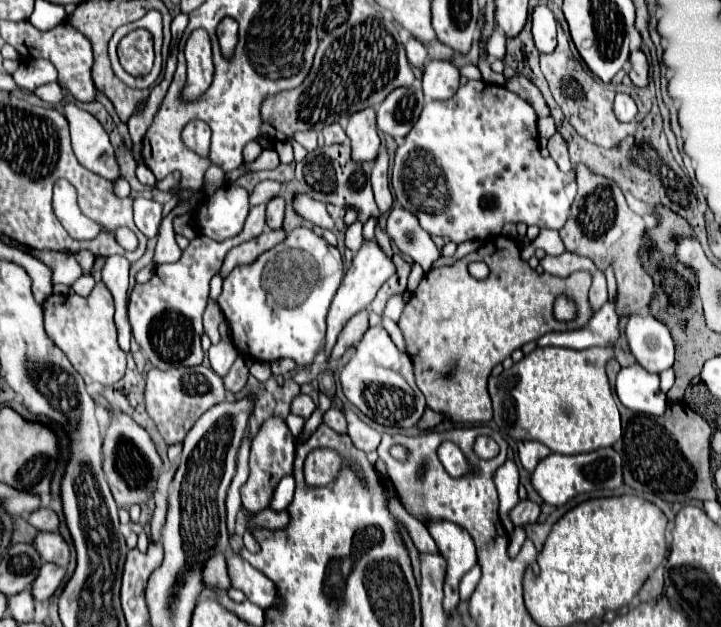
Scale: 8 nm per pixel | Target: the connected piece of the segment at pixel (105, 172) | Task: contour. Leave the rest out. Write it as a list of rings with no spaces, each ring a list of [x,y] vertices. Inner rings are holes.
[[[74,103],[64,105],[64,115],[70,123],[72,149],[80,165],[84,165],[86,169],[94,171],[96,175],[108,181],[118,179],[120,169],[102,123],[88,111],[76,107]]]

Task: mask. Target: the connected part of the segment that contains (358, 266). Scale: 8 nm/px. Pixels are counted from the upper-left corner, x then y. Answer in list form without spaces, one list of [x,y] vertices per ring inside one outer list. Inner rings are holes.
[[[366,239],[360,247],[360,251],[354,253],[354,259],[352,259],[352,267],[346,271],[344,279],[342,279],[342,285],[330,305],[330,311],[328,311],[328,331],[326,331],[326,355],[332,351],[332,345],[336,343],[342,327],[348,323],[350,317],[354,317],[356,313],[360,313],[362,309],[366,309],[372,299],[376,297],[376,291],[382,287],[382,283],[392,277],[396,273],[396,267],[392,263],[390,257],[386,257],[386,253],[380,249],[380,245],[376,243],[376,239]]]

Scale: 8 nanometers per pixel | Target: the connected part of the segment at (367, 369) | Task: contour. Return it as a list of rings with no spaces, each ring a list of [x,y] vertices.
[[[382,325],[368,327],[360,343],[356,345],[354,357],[340,371],[340,383],[346,399],[358,407],[372,421],[386,427],[404,427],[416,425],[426,409],[424,395],[416,389],[412,363],[404,353],[398,353],[398,347],[392,343],[390,335]]]

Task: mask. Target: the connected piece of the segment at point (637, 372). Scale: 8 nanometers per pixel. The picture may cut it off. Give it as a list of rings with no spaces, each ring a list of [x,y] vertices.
[[[640,365],[622,367],[616,379],[616,393],[628,409],[636,413],[664,415],[666,411],[666,393],[660,389],[660,377],[640,369]]]

